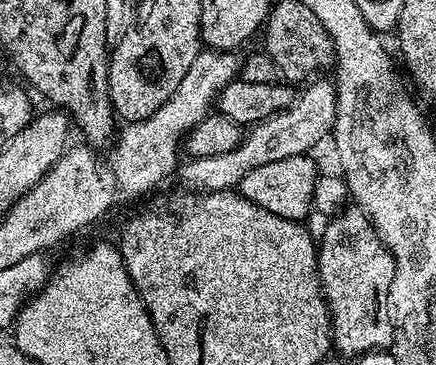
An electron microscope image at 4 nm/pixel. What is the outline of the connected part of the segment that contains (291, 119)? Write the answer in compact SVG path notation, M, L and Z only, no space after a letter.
M322 78L311 79L303 87L307 88L295 95L292 106L288 106L272 118L253 125L243 135L236 150L228 150L228 154L187 159L187 164L185 161L180 168L183 182L190 187L187 189L204 192L237 189L238 183L244 178L244 174L248 174L248 170L256 170L256 166L264 166L267 162L280 162L280 158L305 156L311 151L309 148L316 147L325 136L327 139L334 131L334 119L336 118L335 81L330 78L328 80L318 79Z

